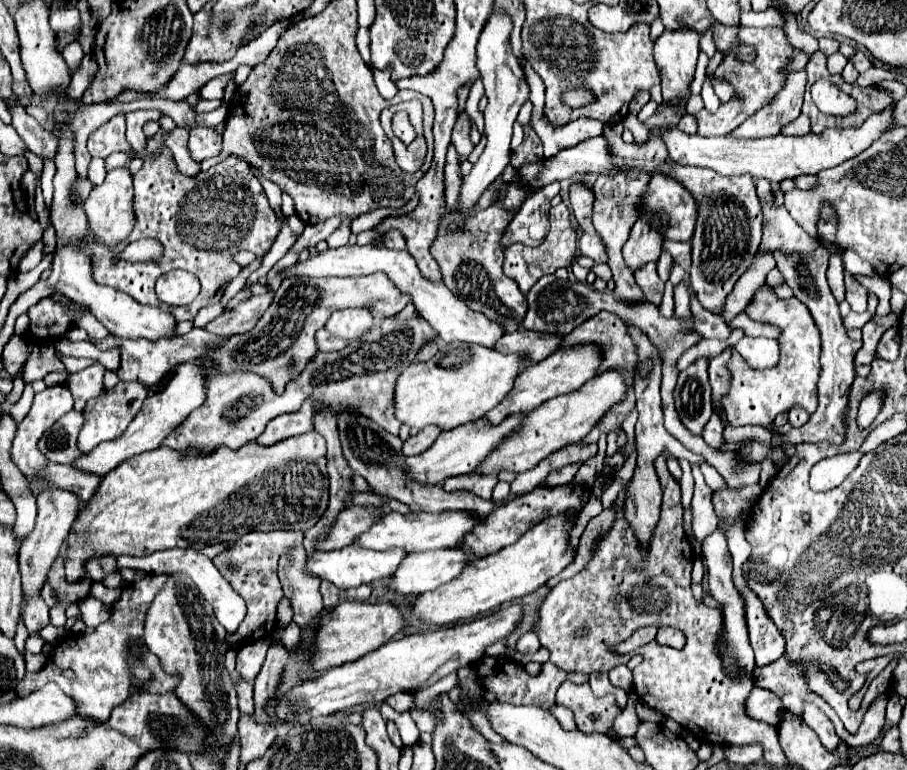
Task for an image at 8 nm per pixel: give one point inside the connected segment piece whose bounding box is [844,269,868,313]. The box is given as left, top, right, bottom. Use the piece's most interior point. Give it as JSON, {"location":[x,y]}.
{"location":[856,295]}

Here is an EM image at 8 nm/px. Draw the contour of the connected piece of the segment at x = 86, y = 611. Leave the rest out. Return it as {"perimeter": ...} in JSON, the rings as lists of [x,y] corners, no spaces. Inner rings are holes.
{"perimeter":[[[84,597],[84,601],[80,601],[78,607],[86,627],[98,627],[100,623],[104,623],[104,619],[110,617],[110,609],[94,597]]]}

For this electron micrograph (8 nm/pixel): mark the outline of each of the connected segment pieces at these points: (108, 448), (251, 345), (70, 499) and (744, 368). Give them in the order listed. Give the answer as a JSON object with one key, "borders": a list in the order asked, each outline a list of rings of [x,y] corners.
{"borders":[[[[190,359],[188,363],[182,363],[180,367],[176,367],[176,371],[172,373],[172,377],[168,377],[164,387],[160,387],[158,391],[152,391],[148,395],[148,399],[144,401],[144,407],[138,411],[138,415],[128,425],[128,429],[124,431],[122,437],[100,443],[100,447],[92,449],[86,455],[80,455],[74,461],[74,467],[78,471],[90,473],[90,475],[102,475],[102,477],[108,475],[108,471],[112,471],[112,467],[118,467],[122,461],[156,449],[164,437],[168,437],[196,407],[200,407],[204,403],[204,399],[206,399],[204,367],[200,367],[198,359]]],[[[382,272],[360,277],[292,277],[284,279],[256,327],[244,335],[232,335],[218,349],[208,353],[220,373],[252,371],[266,377],[272,389],[280,395],[286,383],[296,379],[300,371],[316,357],[316,331],[326,325],[330,315],[346,307],[370,307],[374,319],[382,321],[400,313],[408,305],[408,295],[402,295]]],[[[52,489],[52,491],[42,491],[38,495],[36,527],[26,537],[26,541],[22,543],[22,549],[20,549],[20,575],[22,575],[22,611],[20,611],[20,619],[24,621],[28,633],[36,633],[50,623],[50,617],[48,617],[50,607],[42,601],[40,589],[46,583],[48,567],[52,567],[54,559],[58,557],[60,547],[62,547],[64,539],[68,537],[72,521],[76,519],[78,511],[80,511],[80,499],[72,493],[68,493],[68,491]]],[[[764,283],[744,313],[752,321],[768,323],[782,331],[778,337],[780,359],[770,369],[754,369],[740,357],[738,351],[732,351],[732,359],[728,361],[730,387],[722,399],[730,425],[768,425],[778,413],[794,407],[802,407],[810,415],[813,414],[818,407],[816,383],[820,377],[820,331],[816,323],[812,323],[808,307],[804,307],[804,303],[800,303],[796,297],[786,301],[778,299],[774,289]]]]}

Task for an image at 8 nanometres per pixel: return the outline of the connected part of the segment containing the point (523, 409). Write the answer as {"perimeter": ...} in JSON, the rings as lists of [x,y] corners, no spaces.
{"perimeter":[[[580,345],[580,347],[568,347],[568,349],[560,349],[552,355],[548,355],[548,359],[540,361],[540,363],[530,363],[526,365],[526,369],[520,373],[520,379],[516,379],[512,391],[504,397],[502,403],[498,403],[496,409],[488,411],[488,415],[484,415],[484,421],[492,421],[494,425],[504,421],[508,415],[516,415],[516,413],[528,413],[532,409],[536,409],[540,403],[556,397],[556,395],[566,395],[572,393],[576,389],[580,389],[588,379],[594,377],[596,369],[600,365],[600,351],[598,347],[590,347],[590,345]]]}

